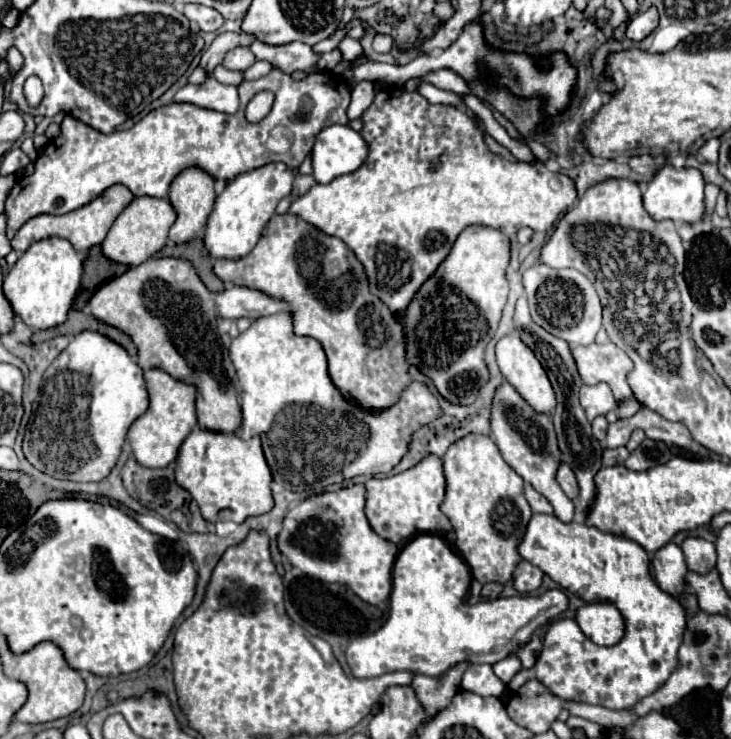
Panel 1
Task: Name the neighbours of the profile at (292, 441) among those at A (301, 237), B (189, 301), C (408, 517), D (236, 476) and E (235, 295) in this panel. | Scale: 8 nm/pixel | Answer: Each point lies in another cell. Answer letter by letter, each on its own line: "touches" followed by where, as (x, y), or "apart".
A: touches (330, 374)
B: touches (239, 395)
C: touches (377, 476)
D: touches (262, 450)
E: touches (271, 314)

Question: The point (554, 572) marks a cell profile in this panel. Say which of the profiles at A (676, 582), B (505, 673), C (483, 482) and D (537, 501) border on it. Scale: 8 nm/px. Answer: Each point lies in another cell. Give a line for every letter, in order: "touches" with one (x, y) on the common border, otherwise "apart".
A: touches (660, 586)
B: touches (513, 676)
C: touches (522, 538)
D: touches (544, 513)

